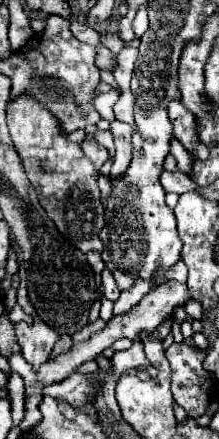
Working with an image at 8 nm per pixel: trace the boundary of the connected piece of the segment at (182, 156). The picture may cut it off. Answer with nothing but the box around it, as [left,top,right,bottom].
[171,140,193,176]

